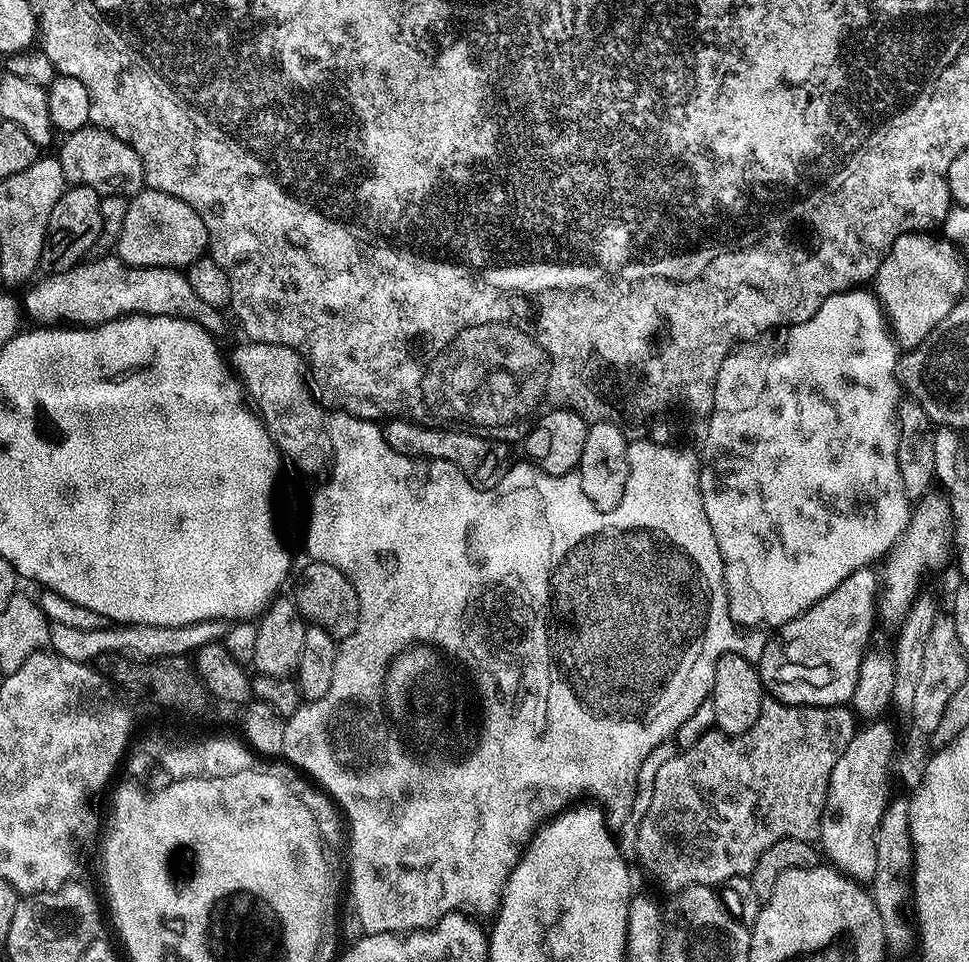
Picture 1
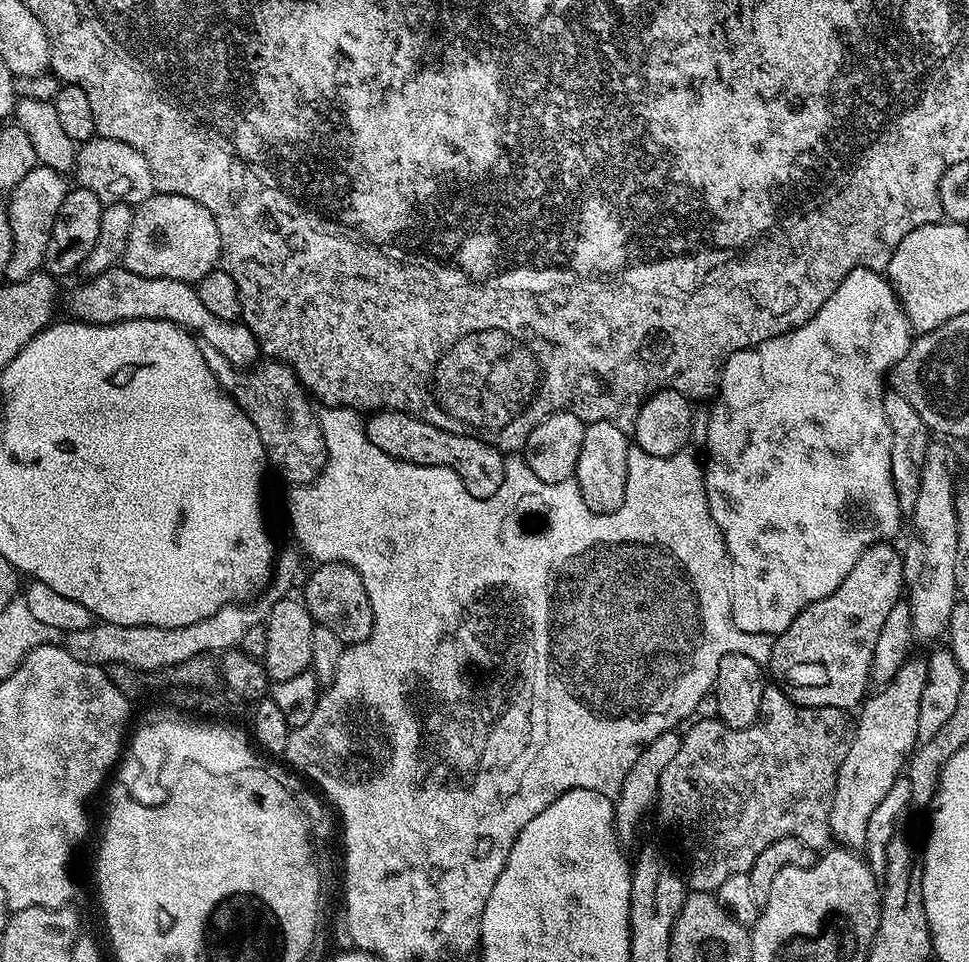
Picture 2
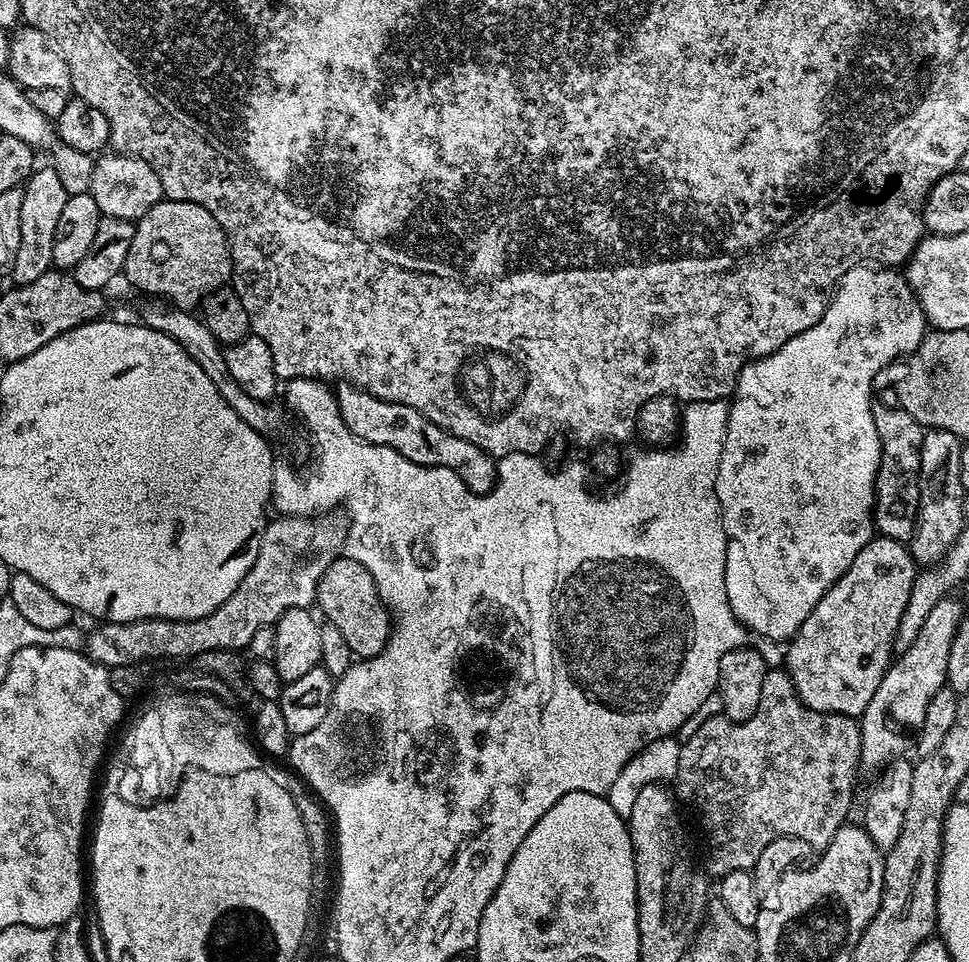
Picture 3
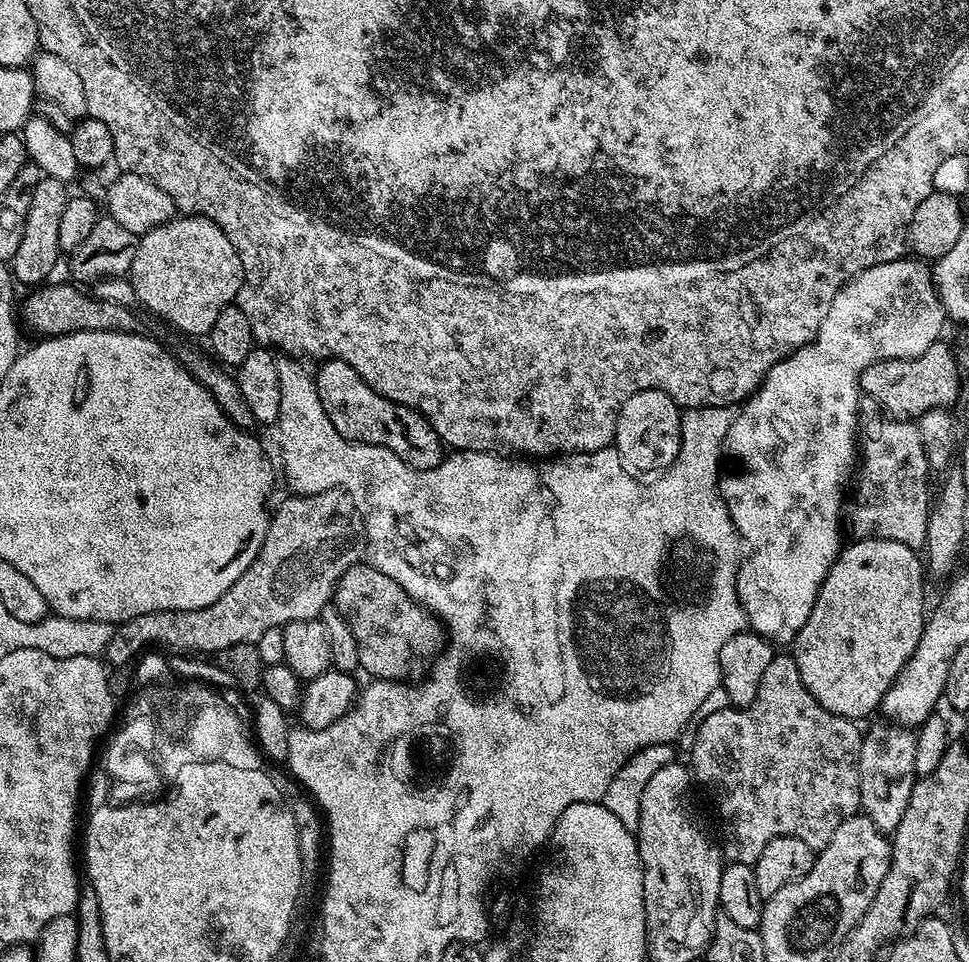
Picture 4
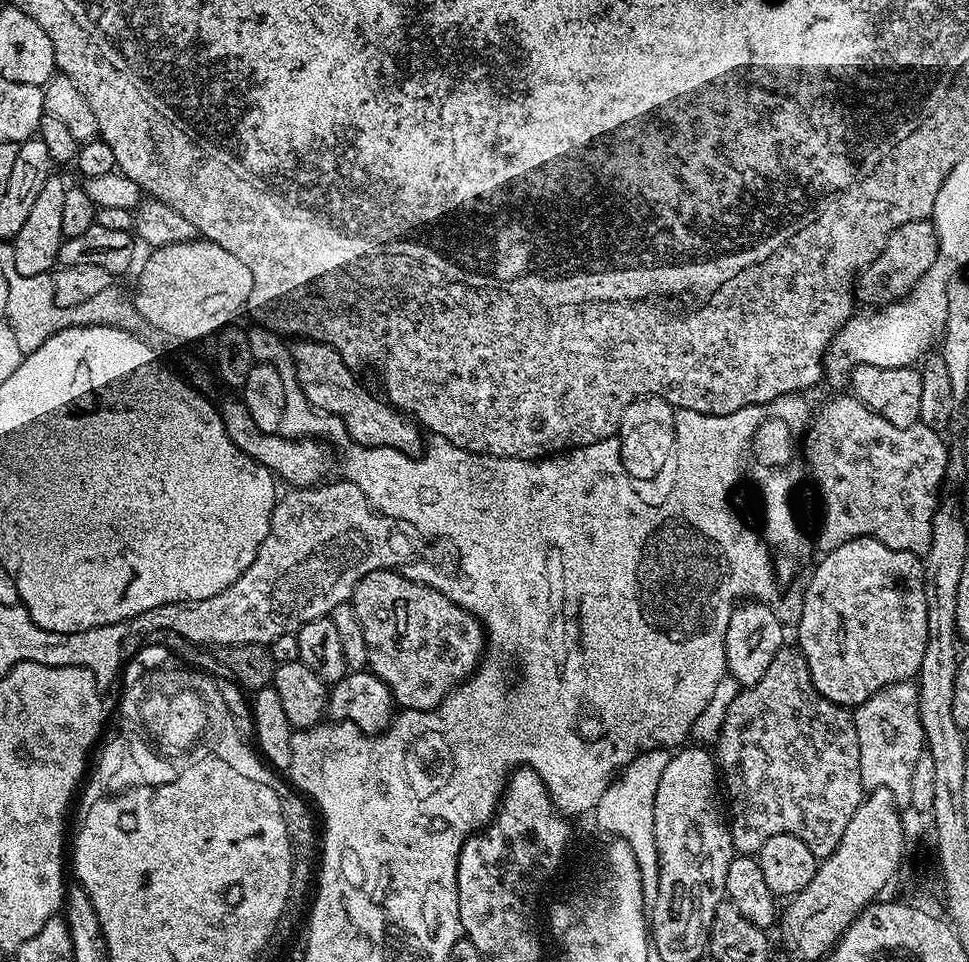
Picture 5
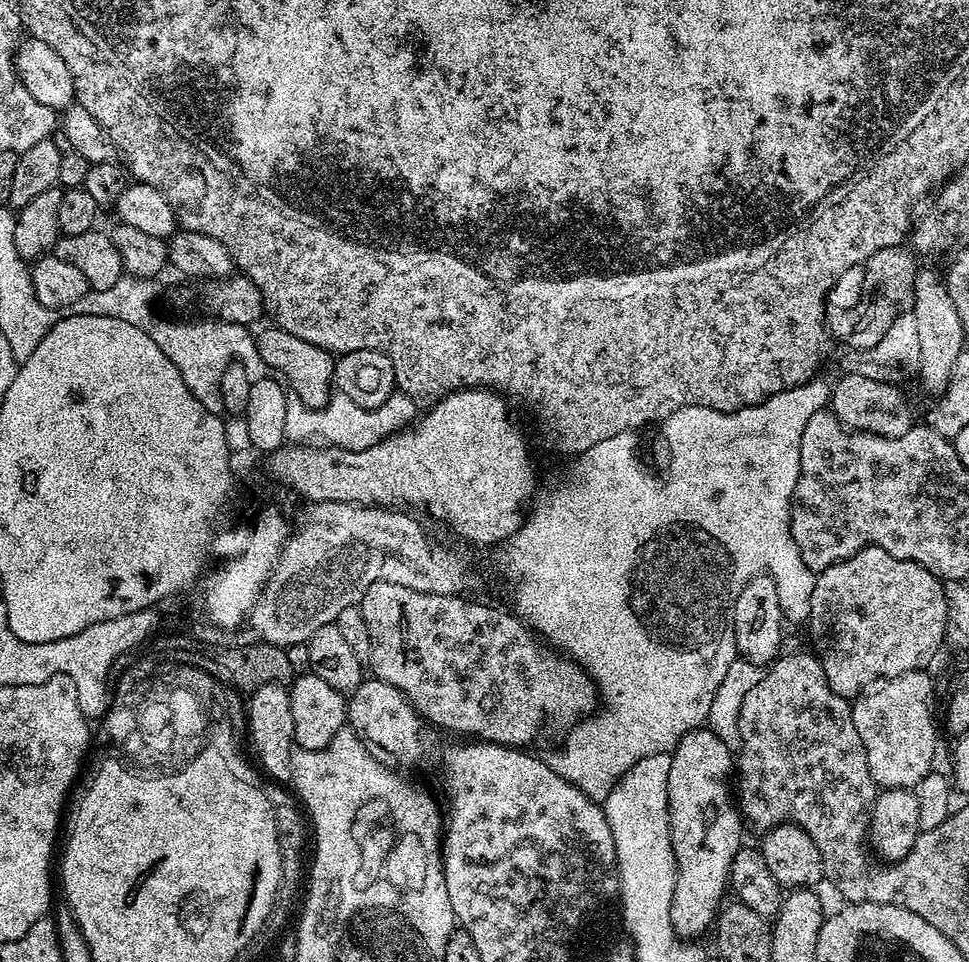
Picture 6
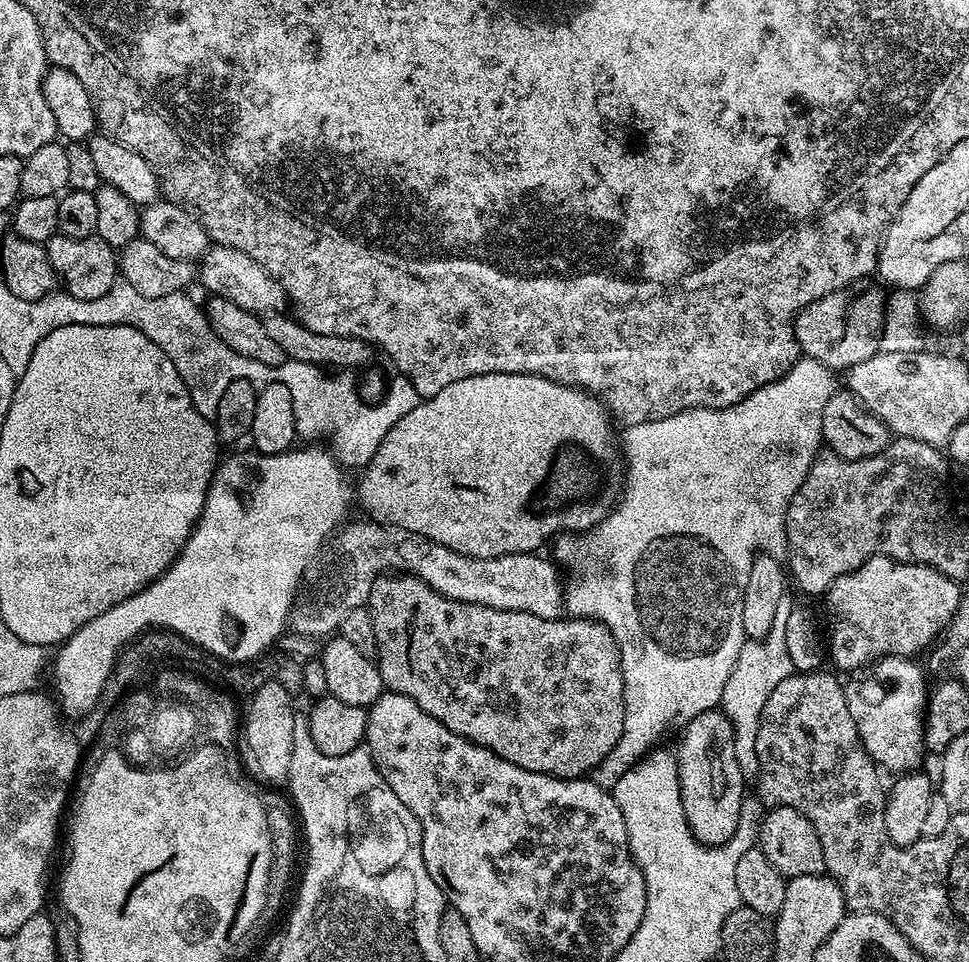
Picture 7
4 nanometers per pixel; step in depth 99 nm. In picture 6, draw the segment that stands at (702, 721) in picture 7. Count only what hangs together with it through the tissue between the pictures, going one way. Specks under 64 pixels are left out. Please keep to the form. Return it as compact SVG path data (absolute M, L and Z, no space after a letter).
M707 726L687 732L671 751L670 782L668 783L668 830L672 837L672 849L676 859L676 881L673 902L670 906L670 922L677 937L700 938L704 931L713 927L718 909L726 896L728 871L734 862L734 854L742 847L740 824L742 817L734 803L734 792L728 789L728 779L734 776L733 749L718 738Z

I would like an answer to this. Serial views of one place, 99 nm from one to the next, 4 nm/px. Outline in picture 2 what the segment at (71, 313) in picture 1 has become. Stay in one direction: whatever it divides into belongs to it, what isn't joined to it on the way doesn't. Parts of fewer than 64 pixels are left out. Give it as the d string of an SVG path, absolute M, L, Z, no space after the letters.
M117 266L85 279L83 283L81 288L76 288L72 292L72 312L76 315L73 317L77 321L86 324L121 324L123 320L165 320L171 324L179 324L181 328L199 337L203 343L214 346L214 350L218 350L218 354L222 354L222 358L226 358L226 362L230 362L237 370L247 370L261 359L260 344L247 323L223 320L210 314L210 310L206 310L206 306L203 305L202 298L198 298L195 287L186 282L170 278L142 278L129 268Z

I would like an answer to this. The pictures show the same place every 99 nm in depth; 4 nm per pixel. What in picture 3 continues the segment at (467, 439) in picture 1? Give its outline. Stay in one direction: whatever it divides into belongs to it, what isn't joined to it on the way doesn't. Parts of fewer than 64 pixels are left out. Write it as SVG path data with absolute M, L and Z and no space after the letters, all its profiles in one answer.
M347 382L341 383L335 389L334 395L340 417L346 422L350 434L354 434L360 440L374 446L386 446L390 450L398 450L402 458L427 468L454 470L471 492L483 494L495 488L498 475L497 461L474 442L466 442L466 438L458 438L442 430L442 426L434 426L430 418L418 414L418 410L410 406L379 400L364 389Z

